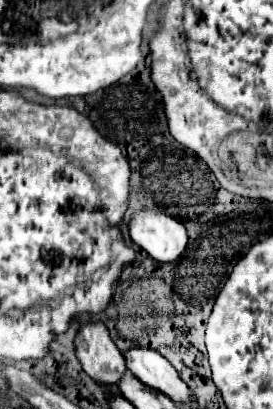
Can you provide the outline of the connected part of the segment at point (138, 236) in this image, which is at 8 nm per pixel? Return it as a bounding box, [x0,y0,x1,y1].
[128,209,188,263]

